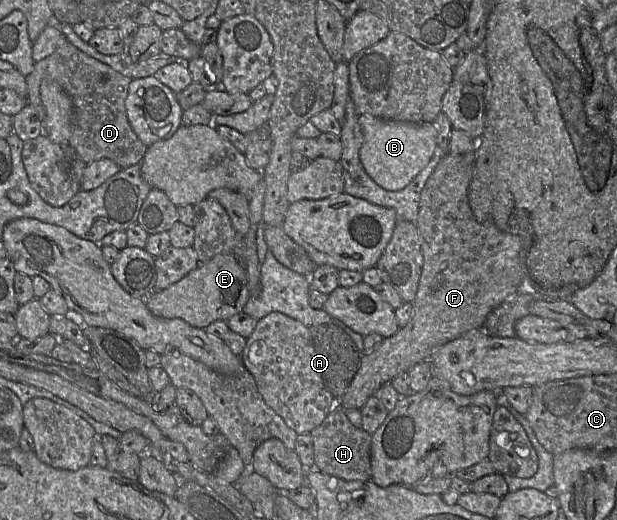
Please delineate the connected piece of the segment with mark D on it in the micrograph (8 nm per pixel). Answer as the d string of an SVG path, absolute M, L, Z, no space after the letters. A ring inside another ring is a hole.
M69 42L59 46L50 56L35 62L33 71L25 77L27 102L40 111L41 123L43 106L40 84L43 79L56 81L71 98L74 118L69 146L75 156L86 164L103 158L110 159L122 169L140 164L148 146L133 131L125 107L129 85L133 79L88 56Z

